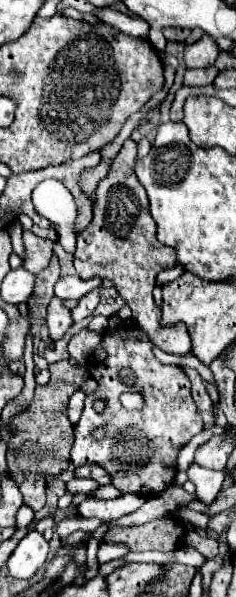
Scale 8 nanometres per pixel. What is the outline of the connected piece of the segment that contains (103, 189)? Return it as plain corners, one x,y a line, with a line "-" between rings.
127,138
121,152
113,160
109,174
97,184
93,220
83,232
77,234
75,270
81,280
91,280
95,276
101,280
109,278
133,310
133,320
141,326
149,340
167,353
184,356
191,353
191,339
186,325
177,323
160,328
157,320
161,318
161,310
153,300
155,276
163,270
175,268
177,260
175,250
159,244
155,238
155,222
149,214
149,200
133,170
135,154
137,144

